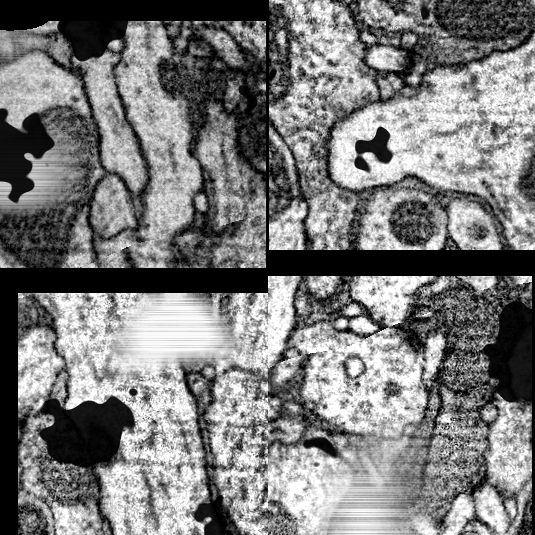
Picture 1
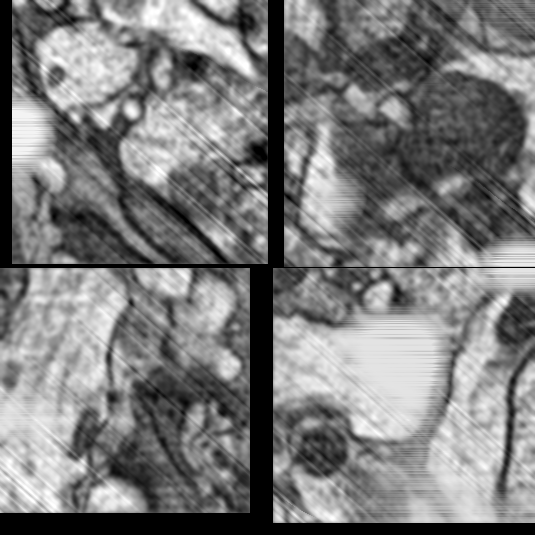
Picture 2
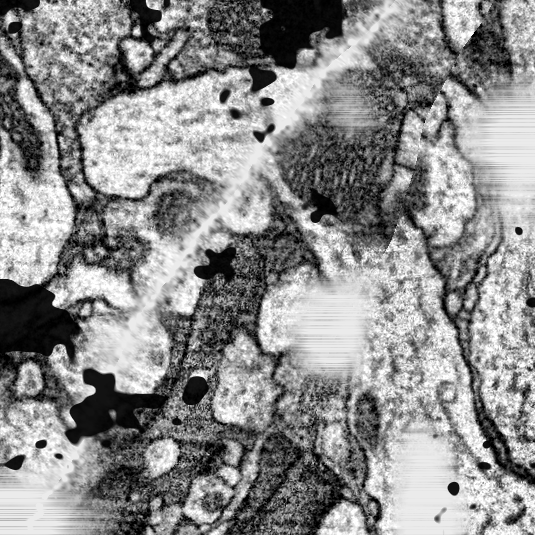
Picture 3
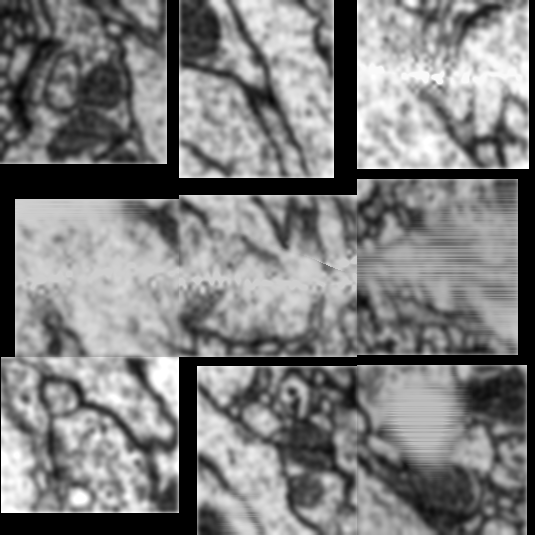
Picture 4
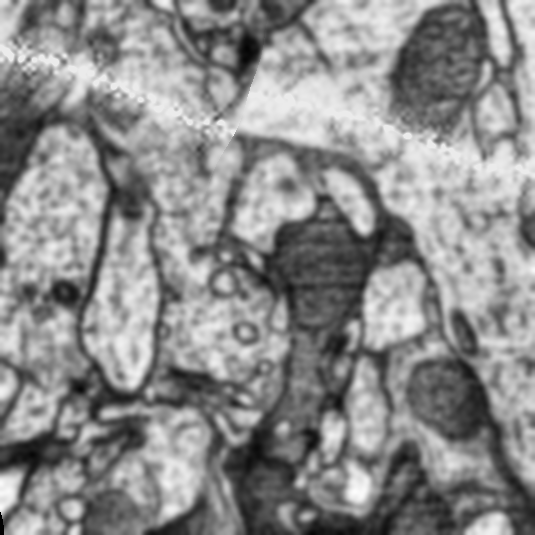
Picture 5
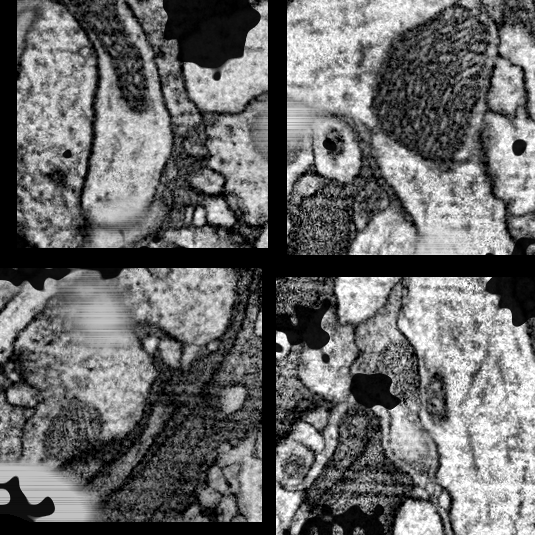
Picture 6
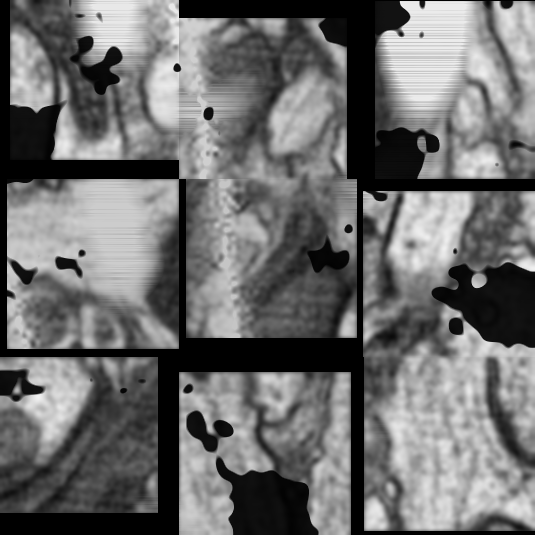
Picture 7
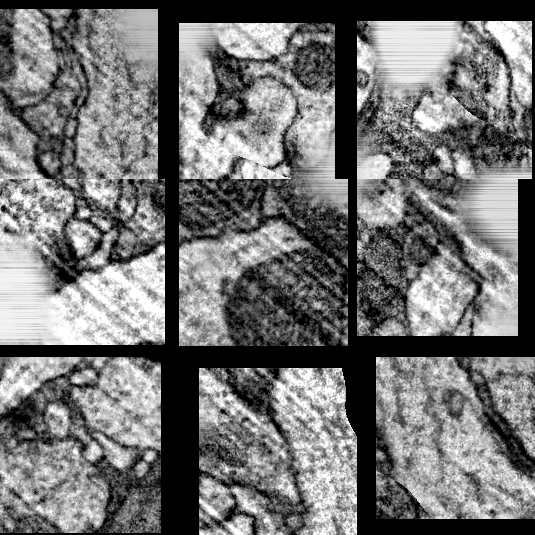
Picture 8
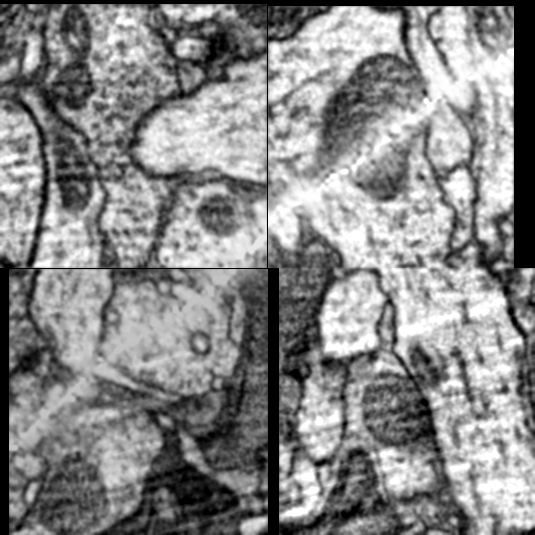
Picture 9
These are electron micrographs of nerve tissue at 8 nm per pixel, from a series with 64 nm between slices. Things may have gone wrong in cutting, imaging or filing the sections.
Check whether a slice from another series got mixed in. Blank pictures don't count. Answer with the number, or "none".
4

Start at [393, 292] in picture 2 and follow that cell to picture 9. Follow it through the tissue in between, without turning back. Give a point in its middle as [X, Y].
[189, 49]

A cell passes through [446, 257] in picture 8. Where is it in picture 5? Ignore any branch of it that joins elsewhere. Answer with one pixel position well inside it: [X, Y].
[392, 304]

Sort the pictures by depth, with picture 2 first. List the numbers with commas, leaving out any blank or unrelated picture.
2, 8, 3, 6, 7, 1, 9, 5

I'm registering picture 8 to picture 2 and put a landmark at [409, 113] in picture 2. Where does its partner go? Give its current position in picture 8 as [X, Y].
[338, 291]

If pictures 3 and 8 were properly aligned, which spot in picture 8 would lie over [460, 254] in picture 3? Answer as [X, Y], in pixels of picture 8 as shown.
[50, 109]

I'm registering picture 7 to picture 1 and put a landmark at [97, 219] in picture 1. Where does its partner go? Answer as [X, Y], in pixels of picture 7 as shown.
[456, 128]

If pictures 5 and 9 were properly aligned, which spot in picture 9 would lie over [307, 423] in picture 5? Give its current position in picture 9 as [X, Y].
[257, 438]

